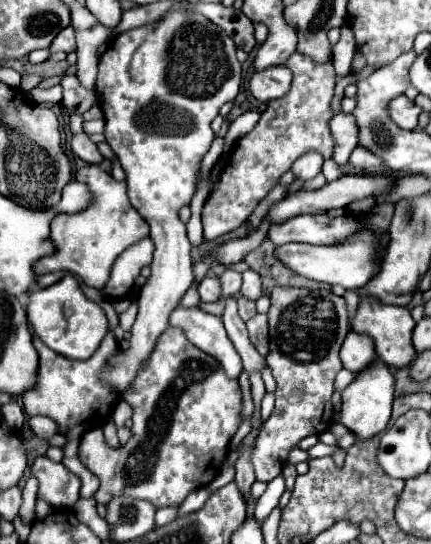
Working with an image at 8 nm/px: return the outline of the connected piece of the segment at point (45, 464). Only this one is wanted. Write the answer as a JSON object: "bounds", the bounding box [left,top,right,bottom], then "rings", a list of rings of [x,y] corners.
{"bounds":[31,457,81,507],"rings":[[[37,457],[31,465],[31,475],[39,481],[39,497],[45,499],[53,507],[73,507],[73,503],[79,499],[81,479],[71,473],[63,463],[55,463],[49,457]]]}

